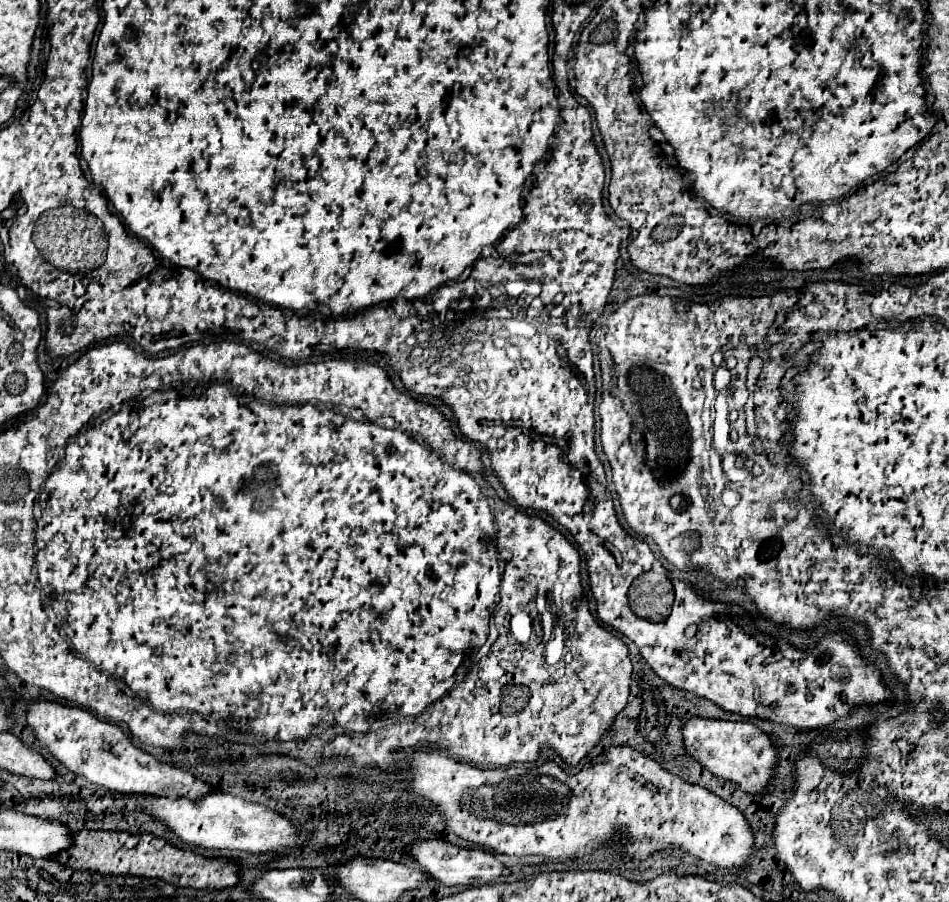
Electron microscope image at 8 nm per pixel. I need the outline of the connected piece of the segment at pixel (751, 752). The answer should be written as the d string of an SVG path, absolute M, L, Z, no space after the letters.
M690 717L682 725L682 737L688 757L696 759L700 765L710 769L716 777L738 783L748 793L760 793L776 767L776 753L768 735L748 721L724 721L724 719L704 719Z

